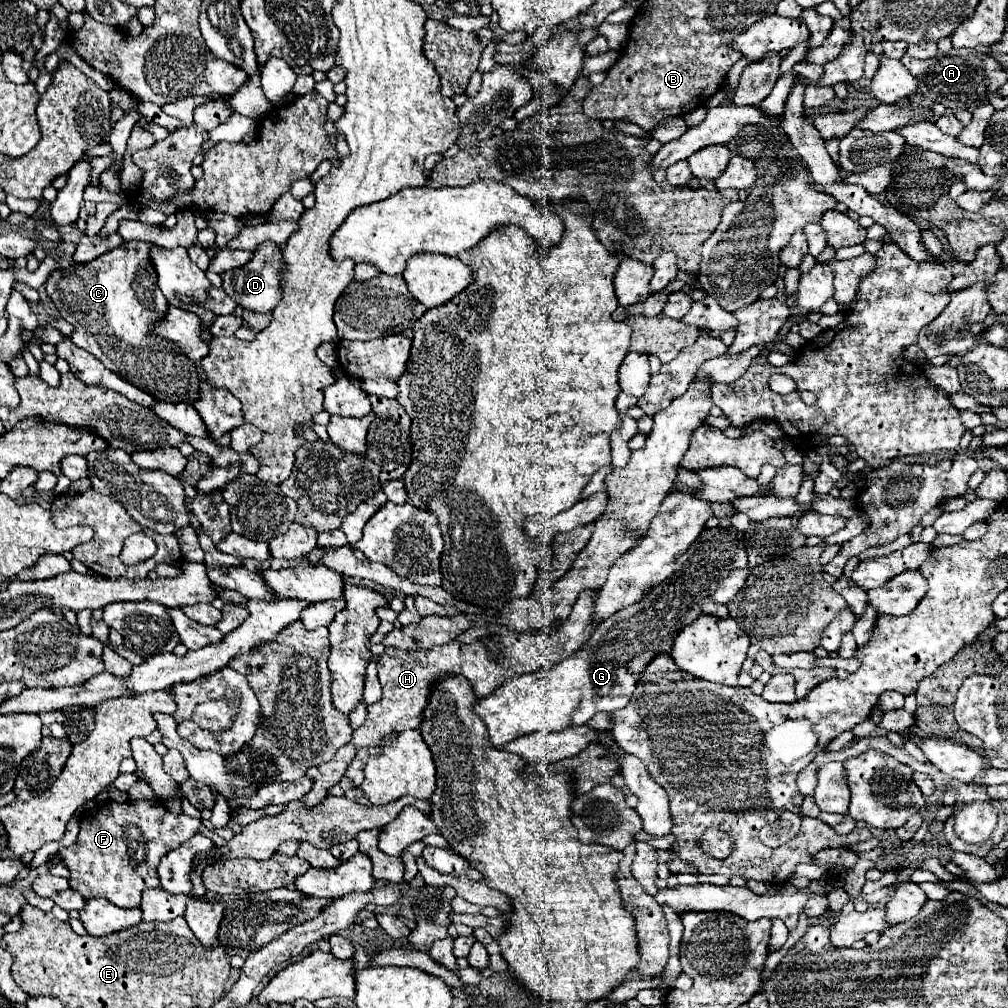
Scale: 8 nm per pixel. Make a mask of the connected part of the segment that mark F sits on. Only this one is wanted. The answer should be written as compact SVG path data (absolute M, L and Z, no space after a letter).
M106 801L102 805L96 805L84 811L80 819L80 833L76 843L70 847L62 847L56 855L70 869L70 887L74 891L80 891L86 899L106 897L114 905L134 909L134 907L140 907L142 893L146 889L160 887L156 869L162 855L178 847L182 841L188 841L190 837L194 837L198 829L200 829L200 819L192 819L184 813L174 815L160 801L126 801L126 803Z

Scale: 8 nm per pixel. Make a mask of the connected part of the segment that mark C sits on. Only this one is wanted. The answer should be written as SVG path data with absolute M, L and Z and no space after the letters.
M122 245L90 263L58 269L44 287L60 317L74 327L70 339L76 347L92 353L104 367L158 401L194 403L200 395L196 363L172 341L152 331L152 325L166 317L168 301L158 289L152 263L148 263L148 247L154 245Z

